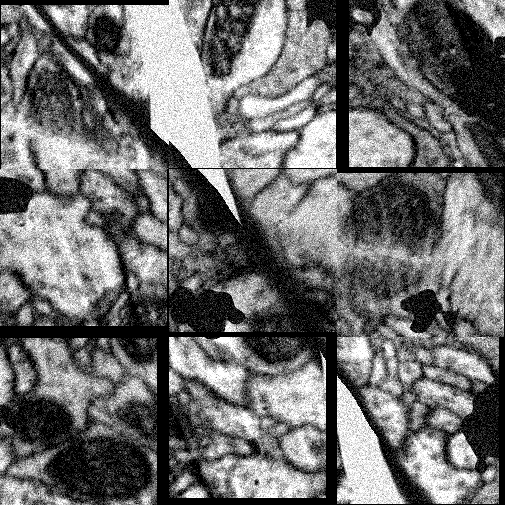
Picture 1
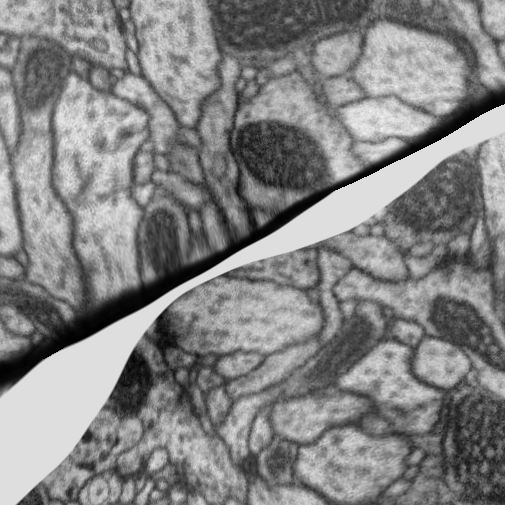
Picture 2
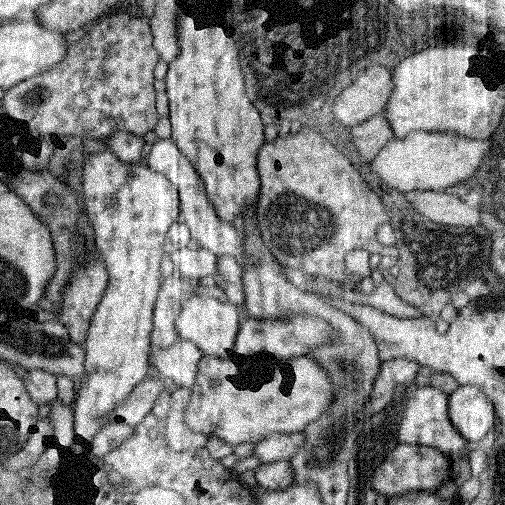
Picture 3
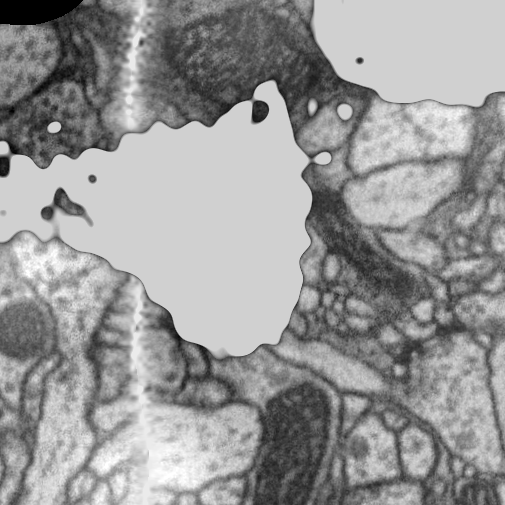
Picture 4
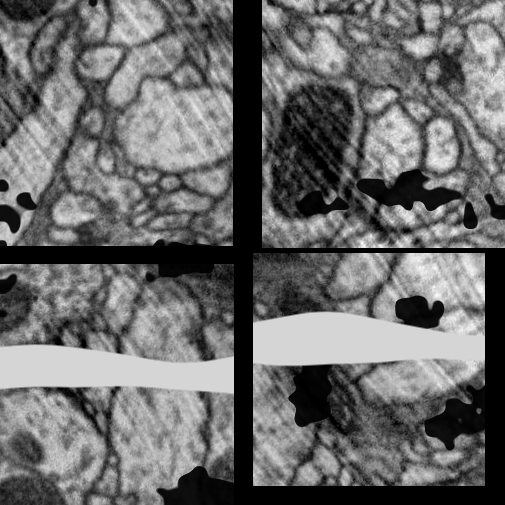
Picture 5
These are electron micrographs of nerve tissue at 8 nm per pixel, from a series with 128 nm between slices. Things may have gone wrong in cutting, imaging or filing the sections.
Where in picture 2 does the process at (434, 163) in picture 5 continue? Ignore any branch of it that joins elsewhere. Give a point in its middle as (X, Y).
(441, 363)

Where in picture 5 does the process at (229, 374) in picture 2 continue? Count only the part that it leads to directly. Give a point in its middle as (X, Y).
(213, 183)

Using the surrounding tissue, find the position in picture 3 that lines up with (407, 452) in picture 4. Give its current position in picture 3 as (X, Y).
(453, 414)

